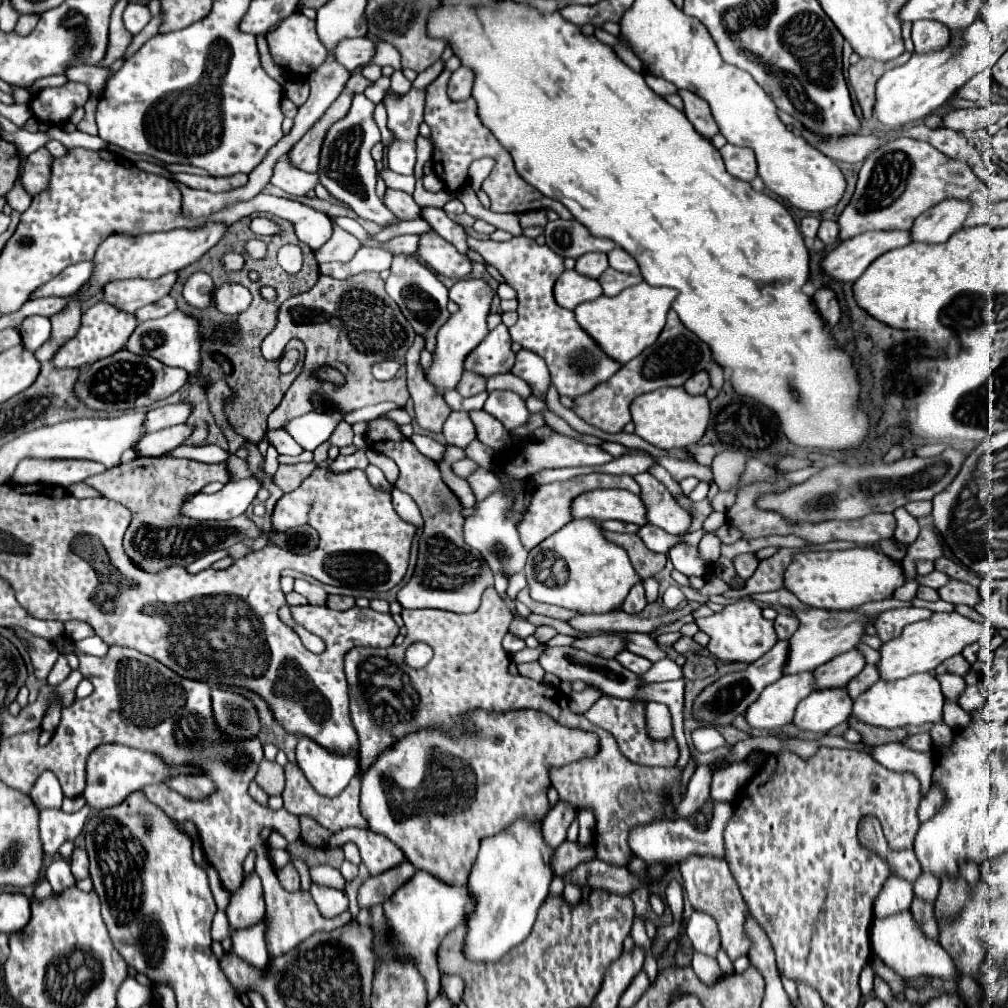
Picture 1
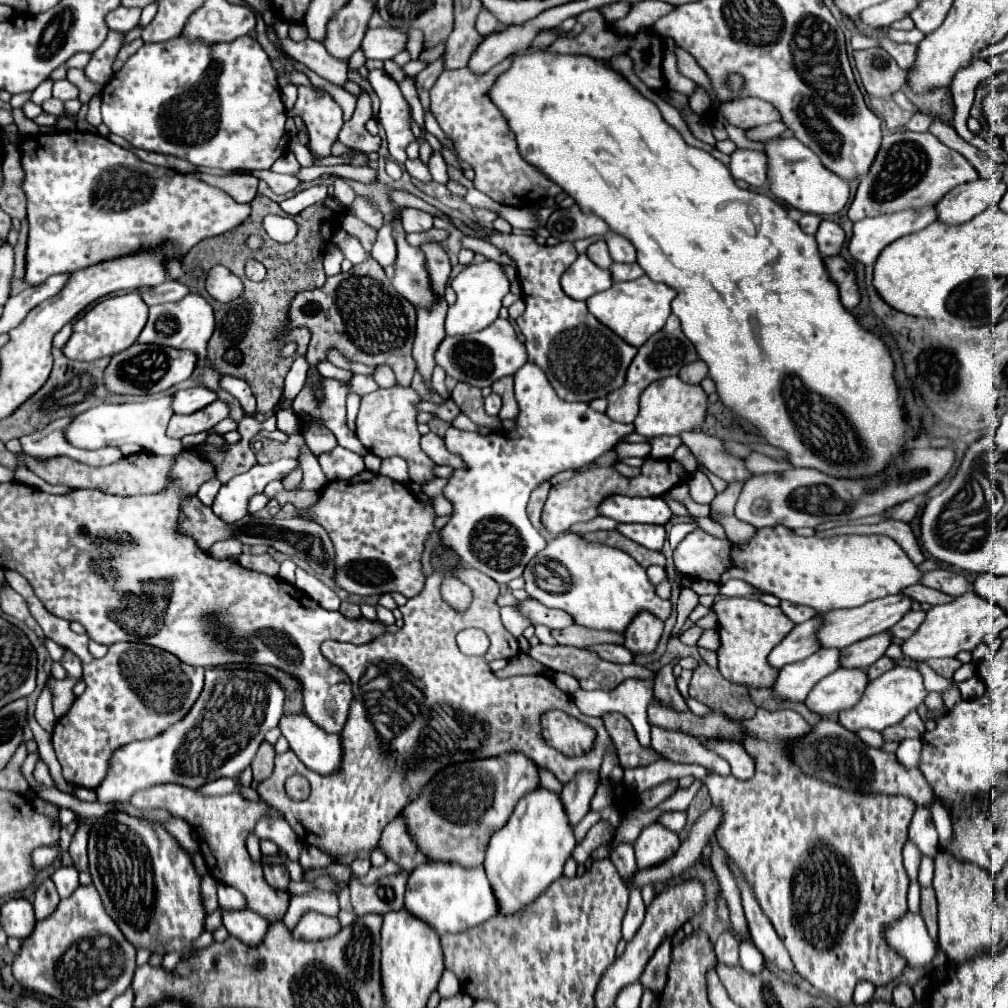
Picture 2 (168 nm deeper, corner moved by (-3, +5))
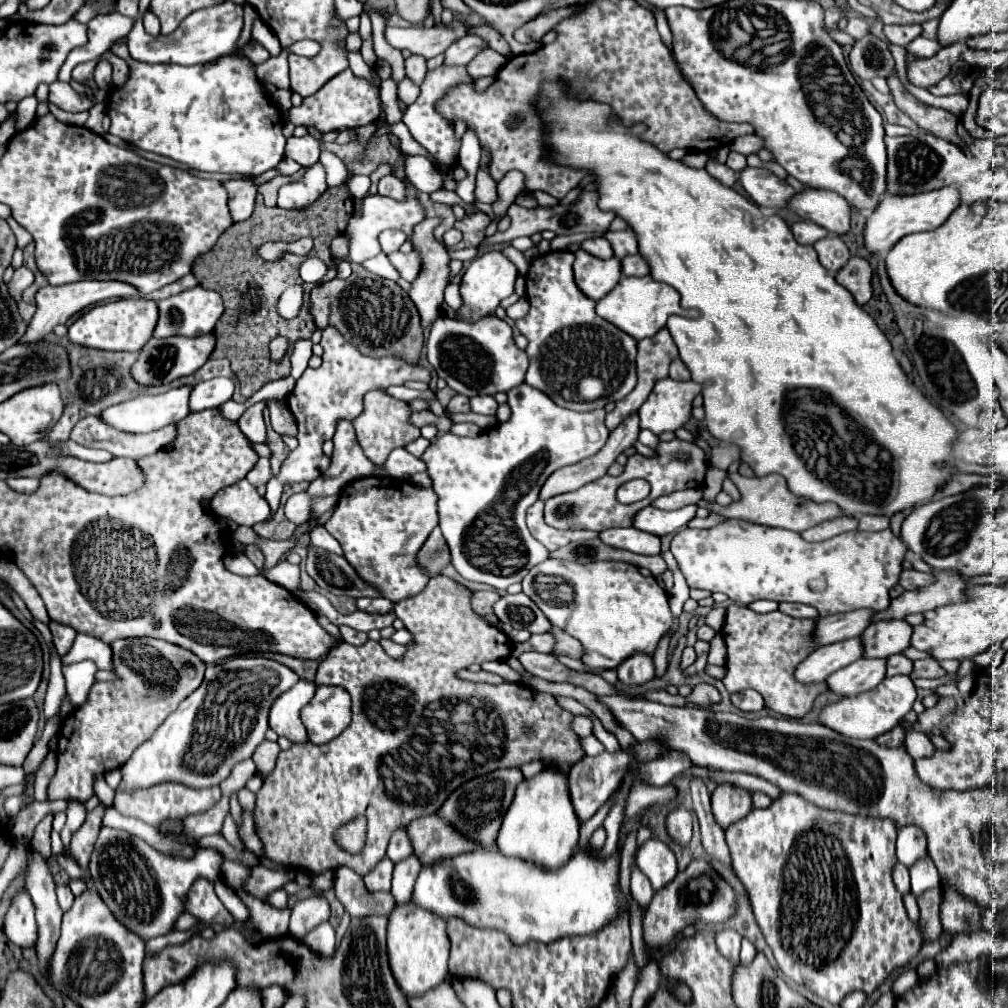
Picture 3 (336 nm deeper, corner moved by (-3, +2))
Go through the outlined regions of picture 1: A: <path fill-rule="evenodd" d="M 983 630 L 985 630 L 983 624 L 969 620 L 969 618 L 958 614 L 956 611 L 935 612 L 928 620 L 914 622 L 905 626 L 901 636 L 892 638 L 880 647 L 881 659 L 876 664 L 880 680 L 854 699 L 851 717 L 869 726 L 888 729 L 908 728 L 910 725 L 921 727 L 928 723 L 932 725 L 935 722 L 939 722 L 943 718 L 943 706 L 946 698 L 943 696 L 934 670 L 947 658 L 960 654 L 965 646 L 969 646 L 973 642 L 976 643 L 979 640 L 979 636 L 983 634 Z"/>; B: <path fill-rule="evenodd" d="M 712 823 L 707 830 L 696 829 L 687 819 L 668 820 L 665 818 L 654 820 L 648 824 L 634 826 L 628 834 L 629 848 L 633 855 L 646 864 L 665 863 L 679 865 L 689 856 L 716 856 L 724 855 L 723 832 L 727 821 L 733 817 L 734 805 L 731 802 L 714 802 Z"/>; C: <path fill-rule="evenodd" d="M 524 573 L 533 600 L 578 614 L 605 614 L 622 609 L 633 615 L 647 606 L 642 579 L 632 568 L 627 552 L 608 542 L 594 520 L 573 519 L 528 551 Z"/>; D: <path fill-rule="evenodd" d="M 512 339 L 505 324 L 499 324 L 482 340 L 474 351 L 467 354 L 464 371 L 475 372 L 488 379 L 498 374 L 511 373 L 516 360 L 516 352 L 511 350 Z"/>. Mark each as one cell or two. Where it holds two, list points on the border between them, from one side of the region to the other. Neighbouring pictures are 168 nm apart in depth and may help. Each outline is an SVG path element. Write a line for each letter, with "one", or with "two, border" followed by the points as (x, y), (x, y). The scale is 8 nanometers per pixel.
A: two, border (933, 673), (916, 672), (889, 681), (880, 679)
B: one
C: two, border (641, 583), (638, 582), (627, 593), (622, 608)
D: one

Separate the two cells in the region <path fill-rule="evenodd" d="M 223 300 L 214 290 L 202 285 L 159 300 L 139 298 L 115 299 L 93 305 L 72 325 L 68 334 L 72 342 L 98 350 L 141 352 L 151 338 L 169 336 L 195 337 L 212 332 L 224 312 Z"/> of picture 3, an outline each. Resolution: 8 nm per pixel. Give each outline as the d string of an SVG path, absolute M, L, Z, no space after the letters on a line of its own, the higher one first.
M202 285L184 290L180 294L159 300L159 320L153 338L169 338L169 336L195 337L212 332L224 312L223 300L214 290L203 288Z
M145 297L115 299L85 310L82 316L68 326L67 336L72 342L98 350L140 353L153 337L158 320L159 309L154 300Z

